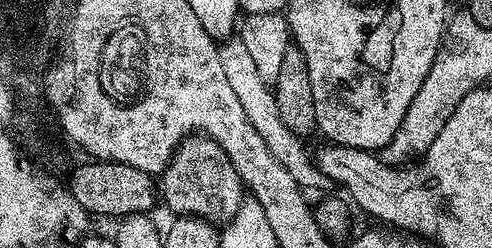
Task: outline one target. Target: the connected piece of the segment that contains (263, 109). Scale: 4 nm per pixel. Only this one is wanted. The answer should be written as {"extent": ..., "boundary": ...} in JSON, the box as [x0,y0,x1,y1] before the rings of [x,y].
{"extent":[218,38,333,194],"boundary":[[[231,38],[218,45],[221,66],[225,70],[225,79],[229,82],[229,87],[233,89],[233,95],[241,101],[241,106],[245,109],[245,118],[249,118],[253,130],[261,134],[261,142],[269,146],[269,154],[293,174],[293,182],[304,190],[319,192],[318,194],[327,194],[332,191],[333,185],[331,179],[315,165],[314,159],[303,149],[304,141],[289,126],[285,126],[285,121],[281,119],[281,113],[277,110],[277,98],[272,85],[260,77],[260,72],[256,69],[256,63],[253,62],[252,55],[248,53],[245,43],[239,38]]]}

